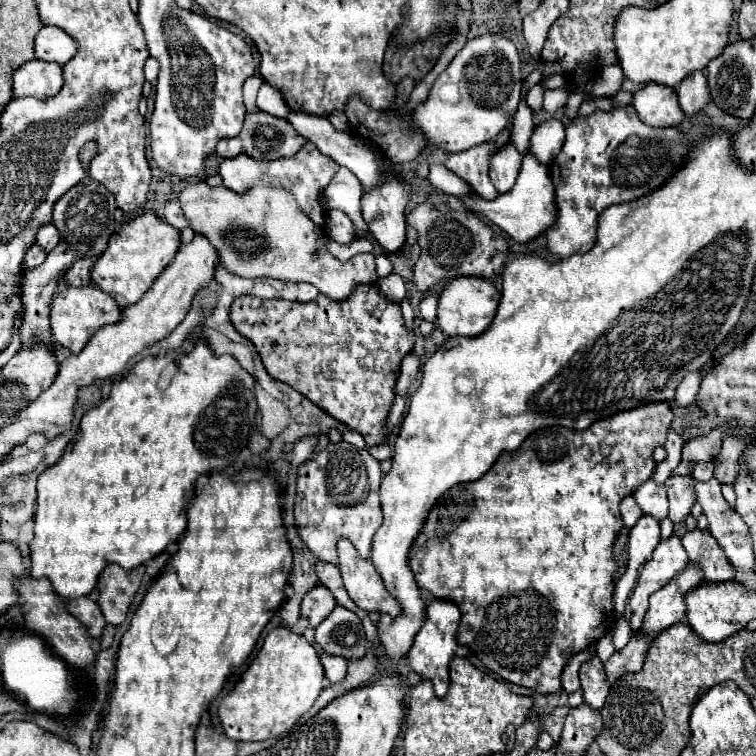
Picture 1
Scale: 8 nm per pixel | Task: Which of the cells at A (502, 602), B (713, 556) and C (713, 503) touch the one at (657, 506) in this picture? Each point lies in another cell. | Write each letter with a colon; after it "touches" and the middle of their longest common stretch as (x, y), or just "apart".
A: touches (640, 485)
B: apart
C: apart

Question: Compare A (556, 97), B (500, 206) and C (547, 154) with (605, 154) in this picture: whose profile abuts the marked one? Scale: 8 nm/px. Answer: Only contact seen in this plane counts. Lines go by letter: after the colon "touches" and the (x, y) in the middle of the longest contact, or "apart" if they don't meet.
A: apart
B: touches (554, 197)
C: touches (561, 146)

